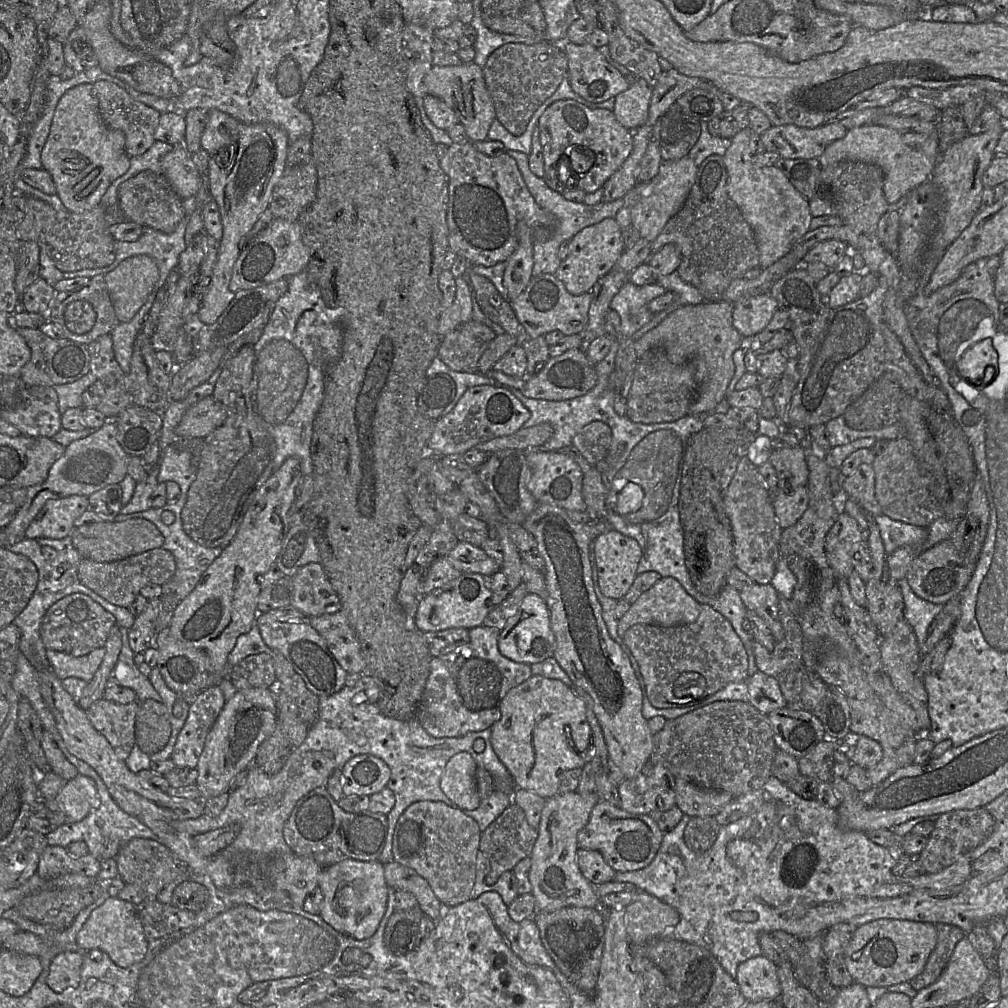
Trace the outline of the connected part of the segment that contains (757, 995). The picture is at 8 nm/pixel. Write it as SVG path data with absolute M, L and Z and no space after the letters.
M763 955L741 963L735 979L748 1002L779 1000L781 997L777 964Z

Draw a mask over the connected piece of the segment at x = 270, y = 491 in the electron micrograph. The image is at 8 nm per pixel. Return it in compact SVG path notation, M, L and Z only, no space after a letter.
M297 458L286 459L281 467L274 471L269 479L254 494L243 517L237 533L231 542L223 548L221 554L209 565L200 581L187 597L177 605L170 629L173 636L205 656L205 672L198 682L197 693L186 693L181 699L189 705L204 690L218 685L221 678L229 677L228 655L233 650L237 638L249 632L256 623L258 596L261 591L261 577L275 563L282 542L289 530L289 511L294 503L296 487L302 477L300 462Z

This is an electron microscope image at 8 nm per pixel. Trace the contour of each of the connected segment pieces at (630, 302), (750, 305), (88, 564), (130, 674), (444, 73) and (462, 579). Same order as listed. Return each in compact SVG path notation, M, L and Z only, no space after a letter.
M629 280L613 297L610 307L618 313L621 320L621 331L627 338L646 325L653 318L648 304L667 290L660 284L652 283L637 286Z
M770 293L741 298L733 304L733 326L743 336L755 336L770 322L779 308Z
M163 547L111 562L97 562L81 558L78 566L78 578L81 584L90 588L110 603L129 607L140 590L149 583L163 585L175 574L174 555Z
M119 626L122 635L122 649L117 663L111 671L108 684L117 684L133 689L137 695L137 701L154 699L162 702L163 699L156 691L150 680L137 668L134 663L135 653L129 645L128 628Z
M474 62L456 66L433 65L423 79L423 90L425 94L440 98L454 110L471 142L488 139L488 131L496 118L496 113L485 85L482 67Z
M464 573L425 594L419 603L414 620L420 632L438 632L449 628L470 630L482 626L493 607L495 606L489 588L489 577L479 573Z

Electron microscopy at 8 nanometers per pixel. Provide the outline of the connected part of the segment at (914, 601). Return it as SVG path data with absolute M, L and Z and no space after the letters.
M907 578L898 581L903 599L905 620L913 629L920 648L927 637L928 627L941 612L944 604L935 604L919 597L911 588Z

